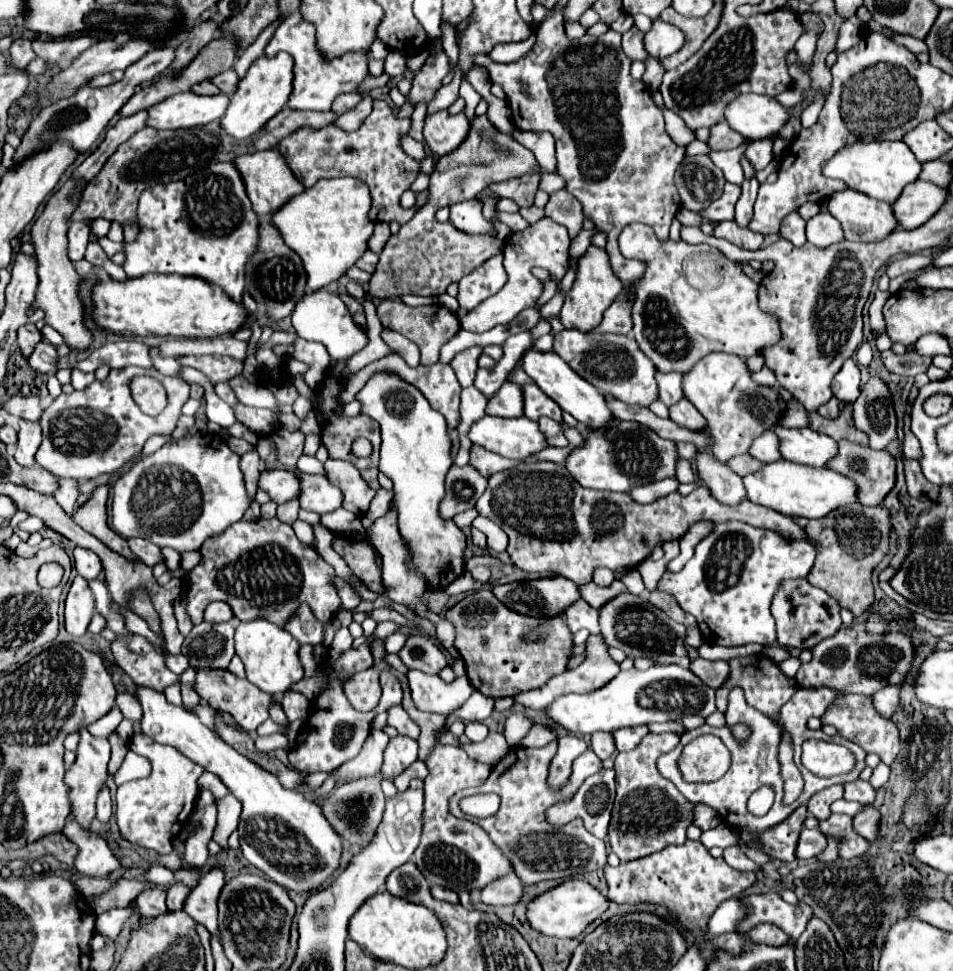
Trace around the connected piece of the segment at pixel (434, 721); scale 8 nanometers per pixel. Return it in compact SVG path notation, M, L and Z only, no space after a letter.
M399 678L399 682L403 686L403 702L401 704L403 704L405 712L409 714L409 718L421 728L421 734L419 734L419 758L423 760L425 754L429 754L429 750L433 750L437 734L443 730L447 718L439 716L439 714L421 714L421 712L417 712L415 706L413 706L413 700L411 700L407 678Z

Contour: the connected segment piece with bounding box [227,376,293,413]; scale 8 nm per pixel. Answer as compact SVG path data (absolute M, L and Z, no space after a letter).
M235 376L235 378L227 380L227 384L233 388L239 404L243 404L243 406L267 408L267 410L275 410L275 412L293 413L291 406L279 406L275 394L269 388L259 386L259 384L251 384L243 376Z

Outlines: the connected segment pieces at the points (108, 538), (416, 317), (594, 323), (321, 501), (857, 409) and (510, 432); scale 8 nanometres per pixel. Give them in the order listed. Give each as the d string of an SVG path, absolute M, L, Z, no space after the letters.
M105 484L95 488L91 492L89 500L81 508L75 510L73 522L77 526L81 526L85 532L93 534L97 540L105 542L105 546L109 546L117 554L135 560L135 554L129 550L127 540L107 526L107 494L109 494L107 490L109 488Z
M385 300L377 306L377 316L383 324L383 328L389 328L393 332L403 334L405 338L409 338L411 342L415 342L421 350L421 364L429 366L435 364L439 360L439 350L445 342L449 342L449 338L453 338L453 334L457 334L459 326L457 326L457 316L443 308L441 304L431 304L431 306L407 306L401 300Z
M589 246L587 252L583 254L583 258L579 258L577 278L573 282L571 292L565 296L565 304L561 308L559 320L569 330L591 332L593 328L597 328L601 324L603 312L617 300L619 294L621 294L621 280L613 274L605 250L595 248L595 246Z
M291 468L291 472L297 474L297 478L301 480L299 504L303 510L325 514L341 506L341 490L337 490L337 486L333 486L325 476L303 474L297 468Z
M871 378L861 388L861 396L853 404L853 422L859 432L867 434L873 450L887 450L889 442L897 438L891 394L883 380Z
M483 416L469 428L469 440L505 458L525 460L529 454L545 448L545 438L537 430L537 422L519 418Z

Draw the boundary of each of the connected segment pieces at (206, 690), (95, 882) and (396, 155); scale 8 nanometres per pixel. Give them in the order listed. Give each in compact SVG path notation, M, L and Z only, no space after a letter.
M199 670L197 680L195 680L195 692L203 700L207 700L209 706L215 708L217 712L227 712L235 720L235 724L245 732L255 732L257 726L269 718L267 708L269 708L273 696L261 692L249 680L237 678L229 670Z
M115 872L109 876L109 880L77 876L77 878L73 880L73 884L75 884L75 888L77 888L81 894L101 894L101 892L105 892L105 890L113 884L113 880L117 880L117 878L119 878L119 874L115 874Z
M373 100L373 112L365 118L365 122L359 126L359 130L345 132L335 126L325 126L321 130L309 130L299 154L287 156L287 164L293 170L295 178L305 188L313 186L319 178L333 178L333 176L359 178L361 182L365 182L369 186L369 192L371 192L373 204L369 210L369 218L375 218L377 222L379 220L385 220L385 222L411 220L415 216L415 212L421 208L421 204L425 204L429 194L427 194L427 190L419 192L417 204L409 210L399 206L399 196L411 186L411 182L417 178L419 170L431 174L435 160L433 160L433 156L425 156L421 162L417 162L403 152L401 136L407 134L409 128L411 128L409 118L399 120L385 100Z

